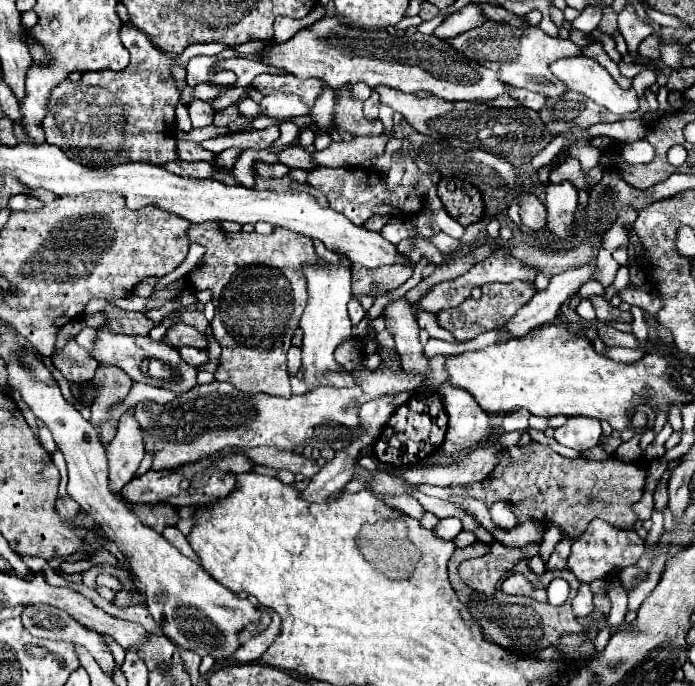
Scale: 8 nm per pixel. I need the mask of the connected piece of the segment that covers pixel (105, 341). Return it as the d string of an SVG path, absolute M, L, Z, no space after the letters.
M102 325L96 329L94 347L90 351L90 357L98 363L116 365L122 367L134 381L144 381L148 373L144 375L142 365L150 359L160 359L170 365L176 365L180 361L180 355L174 347L168 347L160 341L150 339L148 335L126 335L116 333L110 327Z

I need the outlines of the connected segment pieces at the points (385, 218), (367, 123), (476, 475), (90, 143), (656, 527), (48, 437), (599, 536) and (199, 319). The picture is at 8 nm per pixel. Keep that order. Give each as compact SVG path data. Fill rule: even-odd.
M375 215L368 219L363 226L367 230L380 232L384 225L386 225L391 218L392 216L389 215Z
M342 85L338 89L338 101L334 103L334 127L352 133L352 137L382 135L382 121L364 117L362 101L352 97L350 85Z
M484 445L484 447L476 447L474 451L470 451L470 455L466 459L460 459L458 463L452 463L448 467L420 467L420 469L414 467L414 469L406 469L404 473L396 471L396 475L406 479L412 485L418 485L418 483L440 485L440 487L446 487L446 485L468 485L468 483L484 481L486 475L492 473L492 469L498 465L498 459L500 459L500 451L494 445Z
M122 25L120 39L130 53L130 65L124 71L120 73L110 69L88 71L78 81L66 79L54 87L46 105L48 115L42 121L46 141L58 145L72 161L90 167L112 167L130 161L148 161L154 165L166 165L168 161L178 161L176 153L178 127L174 117L174 105L180 99L180 93L170 75L172 61L164 51L156 49L142 31L138 31L132 25ZM118 151L126 151L126 159L118 159Z
M654 509L654 513L652 513L652 529L648 531L648 537L646 537L646 547L650 547L650 543L654 543L654 535L658 535L658 531L662 531L662 527L664 527L664 513L662 511L658 511L658 509Z
M45 425L39 429L39 439L42 446L49 454L53 454L57 450L52 434Z
M594 519L588 525L588 529L574 541L566 569L574 571L578 581L590 583L594 579L606 577L614 569L634 565L638 555L642 555L642 551L644 551L644 540L639 537L636 531L620 531L602 519Z
M180 309L180 315L176 319L198 327L198 331L206 331L206 327L208 327L208 321L206 321L206 317L204 317L202 311L186 311L186 309Z

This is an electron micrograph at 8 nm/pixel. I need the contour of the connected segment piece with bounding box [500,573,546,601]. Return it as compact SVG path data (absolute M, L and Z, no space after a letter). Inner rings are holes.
M510 575L508 579L502 581L502 587L500 587L504 593L508 595L534 595L534 599L538 601L546 601L546 589L544 587L534 587L524 575Z

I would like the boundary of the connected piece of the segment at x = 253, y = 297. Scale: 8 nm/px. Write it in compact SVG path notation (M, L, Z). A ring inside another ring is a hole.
M206 221L188 227L188 241L206 249L202 259L186 275L186 281L196 291L212 291L216 315L210 327L222 347L220 365L214 373L216 379L232 383L244 393L292 395L286 353L306 307L302 265L324 261L316 253L312 239L302 239L286 229L274 229L270 235L258 235L254 231L228 233L218 221Z

